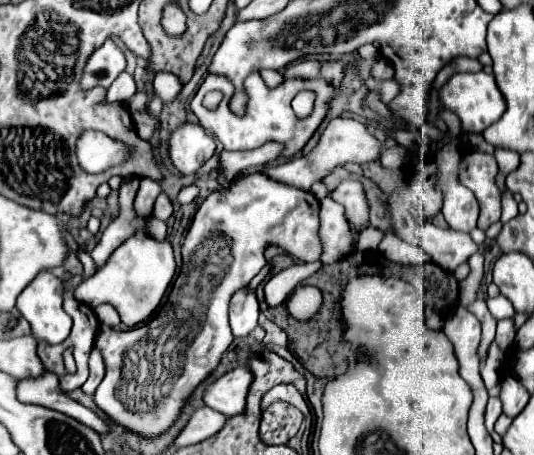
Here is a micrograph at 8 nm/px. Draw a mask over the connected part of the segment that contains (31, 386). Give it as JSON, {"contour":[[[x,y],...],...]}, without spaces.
{"contour":[[[44,371],[40,377],[18,379],[18,401],[28,403],[28,405],[42,405],[42,407],[54,409],[58,413],[66,413],[68,417],[74,417],[82,425],[100,433],[100,437],[110,433],[110,423],[104,421],[102,417],[98,417],[92,409],[70,399],[58,387],[58,377],[50,371]]]}

